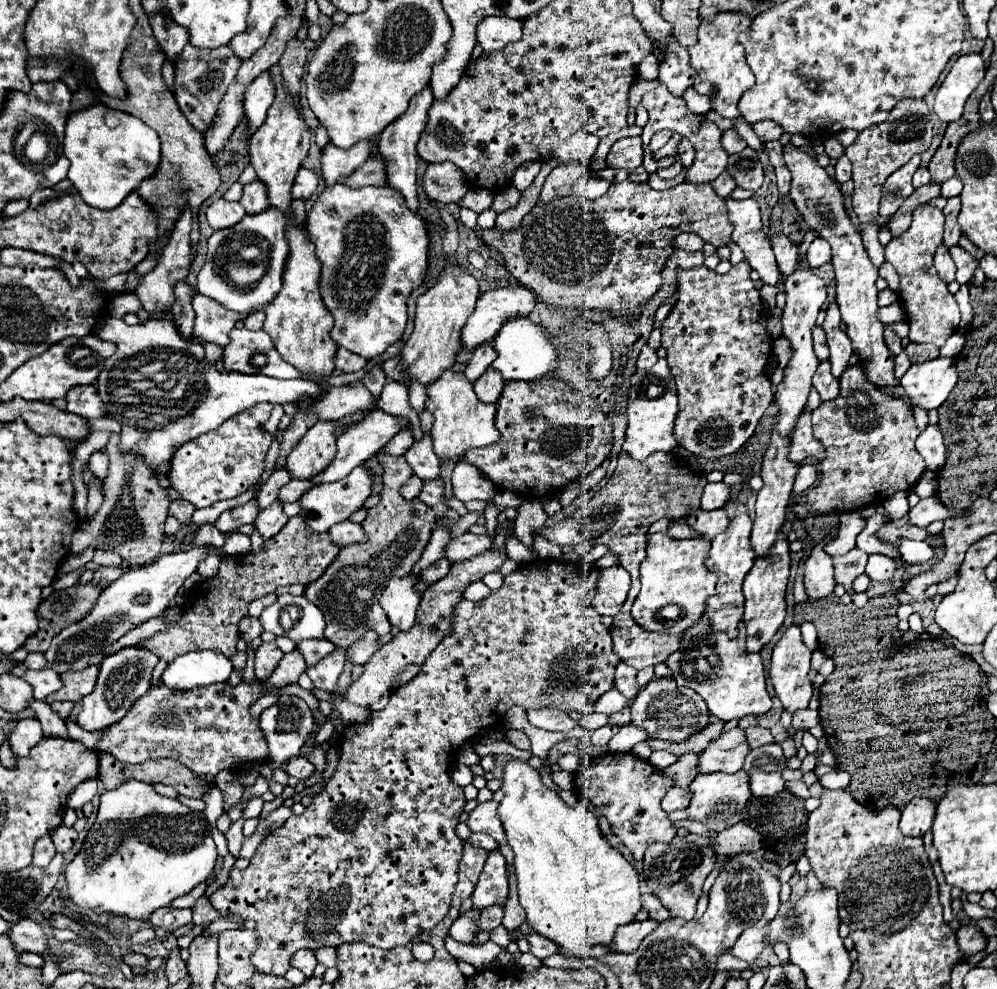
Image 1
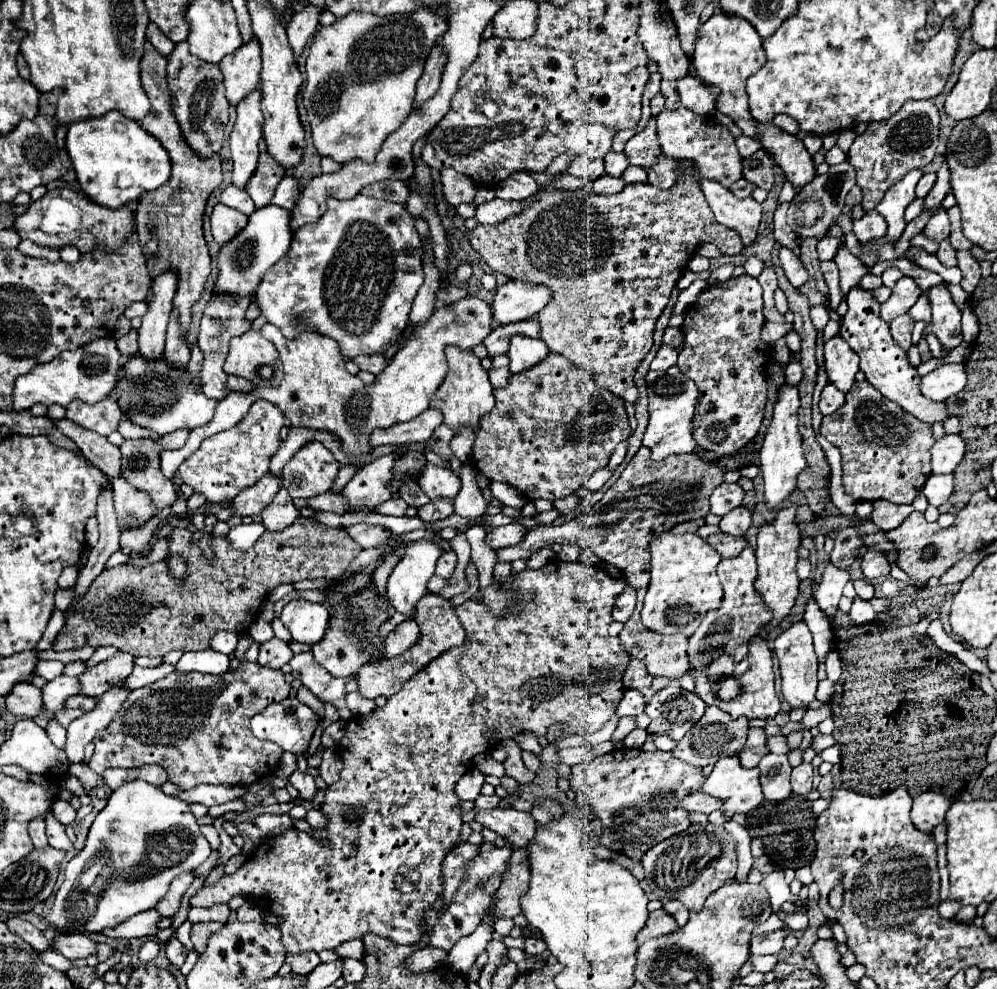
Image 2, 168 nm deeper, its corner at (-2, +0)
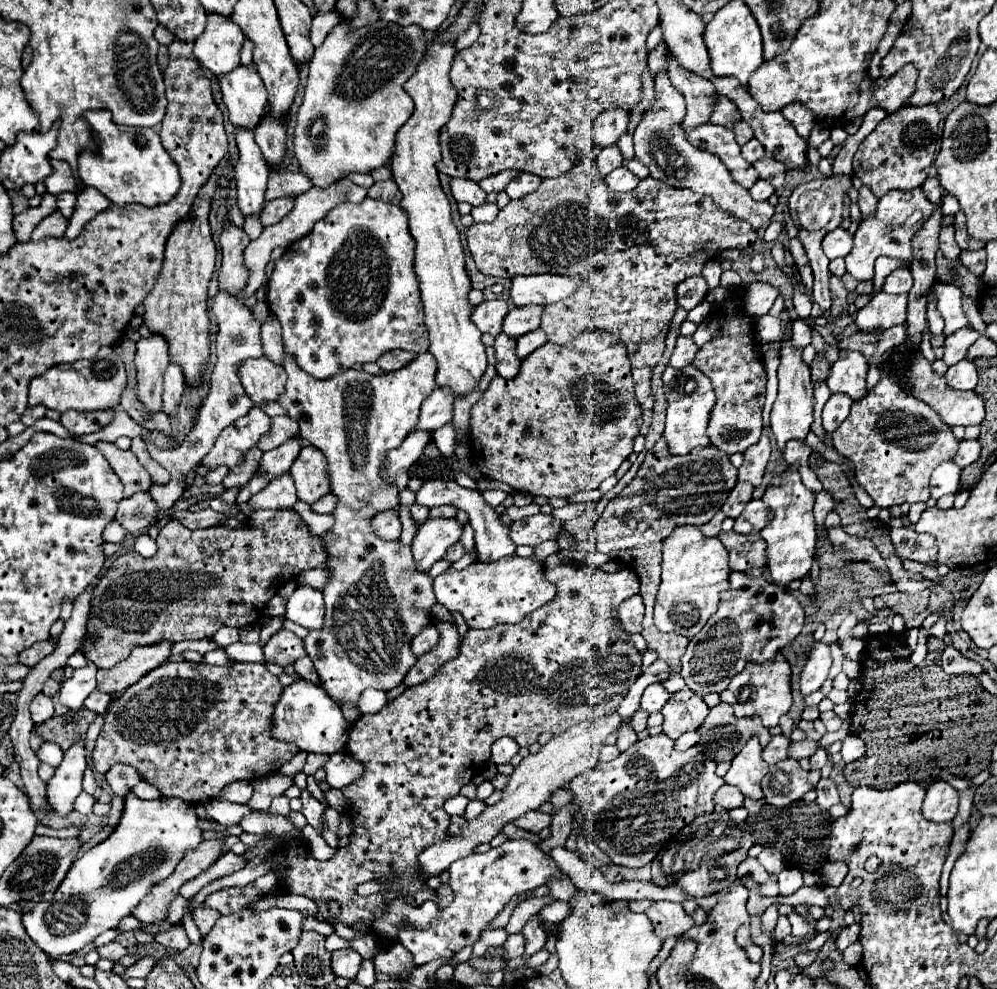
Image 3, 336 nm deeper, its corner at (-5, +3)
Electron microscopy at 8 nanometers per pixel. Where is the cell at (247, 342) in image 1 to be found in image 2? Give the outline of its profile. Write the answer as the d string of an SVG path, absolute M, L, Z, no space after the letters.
M250 330L244 336L232 338L230 352L224 362L224 372L242 376L254 386L276 388L282 382L282 362L272 342L260 330Z

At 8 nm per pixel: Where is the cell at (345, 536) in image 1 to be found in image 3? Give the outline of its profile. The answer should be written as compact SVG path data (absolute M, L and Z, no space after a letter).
M383 511L373 519L373 531L377 531L379 537L387 539L387 541L397 541L401 535L401 523L397 517L397 511Z

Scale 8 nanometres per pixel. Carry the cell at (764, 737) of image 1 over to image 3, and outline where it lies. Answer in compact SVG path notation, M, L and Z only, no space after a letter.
M809 739L799 741L799 743L791 743L789 745L789 757L793 757L793 759L811 757L815 753L815 749L817 749L817 743L815 741L809 741Z

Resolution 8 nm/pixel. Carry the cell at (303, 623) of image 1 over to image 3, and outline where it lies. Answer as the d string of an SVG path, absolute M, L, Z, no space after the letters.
M297 587L295 593L287 599L287 619L313 631L323 627L323 593L311 587Z

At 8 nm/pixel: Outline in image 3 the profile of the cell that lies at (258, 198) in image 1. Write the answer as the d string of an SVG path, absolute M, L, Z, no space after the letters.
M263 117L263 121L257 125L255 141L271 169L277 169L285 159L285 125L271 117Z

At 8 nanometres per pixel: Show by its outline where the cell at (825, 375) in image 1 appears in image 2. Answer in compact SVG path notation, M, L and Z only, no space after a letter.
M826 384L826 388L822 390L822 396L820 396L820 412L824 416L834 414L842 404L844 404L844 394L840 390L836 390L836 386Z

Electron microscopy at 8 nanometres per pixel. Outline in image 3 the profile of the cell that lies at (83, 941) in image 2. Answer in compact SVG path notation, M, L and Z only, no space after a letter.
M113 941L113 943L107 943L107 945L97 947L97 953L99 953L99 957L103 957L103 959L119 961L123 955L127 955L127 949L125 949L123 945L119 945L117 941Z

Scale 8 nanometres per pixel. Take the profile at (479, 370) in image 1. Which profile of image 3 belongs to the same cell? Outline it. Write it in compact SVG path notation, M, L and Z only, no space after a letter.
M515 307L511 309L505 319L503 319L503 333L519 339L519 335L525 335L529 331L539 329L539 321L541 321L541 307Z

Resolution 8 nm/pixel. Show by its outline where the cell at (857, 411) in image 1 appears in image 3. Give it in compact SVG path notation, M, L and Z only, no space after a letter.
M883 375L879 383L867 391L865 399L853 401L849 417L831 437L833 447L853 461L857 483L879 507L927 501L933 469L951 459L957 451L957 439L949 425L923 401L901 391L889 375Z

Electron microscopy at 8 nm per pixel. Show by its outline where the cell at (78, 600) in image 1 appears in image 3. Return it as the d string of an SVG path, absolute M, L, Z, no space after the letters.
M277 511L263 527L253 529L245 525L239 531L227 525L215 525L207 529L191 531L177 519L171 519L157 537L157 553L151 559L131 551L117 557L109 569L103 571L91 599L91 611L87 621L87 641L83 645L85 657L99 669L109 669L123 661L135 647L153 645L159 641L201 641L211 639L213 633L223 627L245 627L257 623L269 599L299 573L315 567L325 567L329 555L325 555L325 535L311 535L305 521L297 511Z

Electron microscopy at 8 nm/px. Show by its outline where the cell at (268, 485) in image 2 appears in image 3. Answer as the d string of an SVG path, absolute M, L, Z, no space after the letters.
M289 439L283 445L279 445L277 449L271 449L267 453L263 453L261 463L259 463L259 473L263 477L267 477L269 481L281 477L283 473L287 473L291 469L299 451L301 451L301 441Z

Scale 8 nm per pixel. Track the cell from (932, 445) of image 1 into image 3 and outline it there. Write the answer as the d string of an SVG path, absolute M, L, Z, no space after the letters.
M963 439L959 441L959 447L957 447L957 455L951 459L953 463L957 463L959 467L967 467L971 463L977 461L981 453L981 445L979 441L973 441L973 439Z

